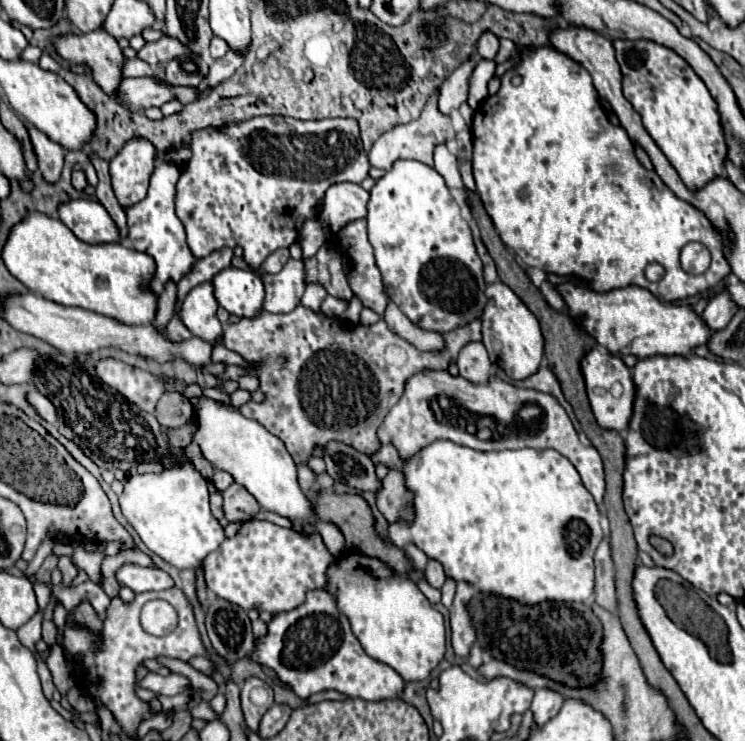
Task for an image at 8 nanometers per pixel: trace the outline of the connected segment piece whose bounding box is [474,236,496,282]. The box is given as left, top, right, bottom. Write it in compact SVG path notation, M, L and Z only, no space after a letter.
M474 236L474 244L476 244L478 256L482 258L482 264L484 264L484 280L486 280L486 282L494 282L494 280L496 280L496 268L494 268L494 262L492 262L490 254L486 252L480 236Z

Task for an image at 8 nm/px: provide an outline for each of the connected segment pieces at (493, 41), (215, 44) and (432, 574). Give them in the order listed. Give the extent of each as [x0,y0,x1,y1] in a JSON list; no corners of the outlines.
[[478,32,498,60],[210,38,230,58],[426,560,446,588]]

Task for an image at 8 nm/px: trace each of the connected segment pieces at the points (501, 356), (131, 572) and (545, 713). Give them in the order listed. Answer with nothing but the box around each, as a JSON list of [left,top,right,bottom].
[[482,282,544,380],[118,565,174,592],[530,688,562,724]]

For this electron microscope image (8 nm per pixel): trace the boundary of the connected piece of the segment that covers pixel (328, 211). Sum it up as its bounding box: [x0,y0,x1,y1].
[320,182,370,238]

